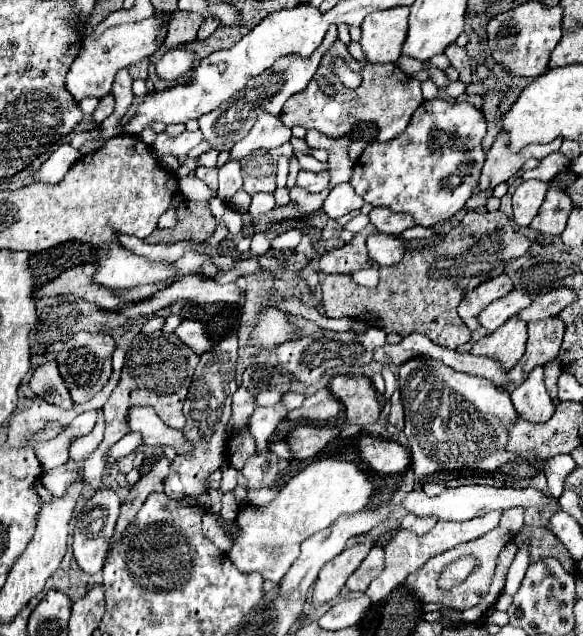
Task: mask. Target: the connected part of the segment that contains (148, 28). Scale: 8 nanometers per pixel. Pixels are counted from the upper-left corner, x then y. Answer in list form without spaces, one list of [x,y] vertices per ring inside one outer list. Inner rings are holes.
[[[153,16],[135,24],[121,24],[115,28],[107,28],[101,36],[93,38],[87,36],[83,50],[77,54],[77,58],[73,60],[69,72],[67,72],[67,90],[71,92],[71,96],[79,102],[87,96],[95,96],[95,98],[103,98],[111,92],[115,74],[123,68],[129,68],[149,56],[153,56],[159,48],[159,26],[161,22],[157,22]]]

